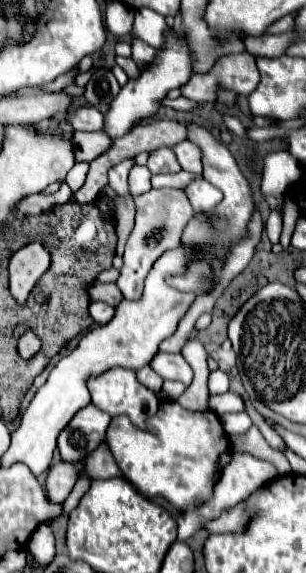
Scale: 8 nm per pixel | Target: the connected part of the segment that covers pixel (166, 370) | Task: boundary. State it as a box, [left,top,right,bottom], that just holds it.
[151,353,193,386]

